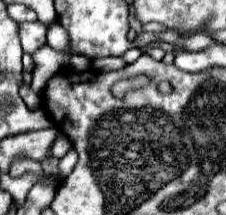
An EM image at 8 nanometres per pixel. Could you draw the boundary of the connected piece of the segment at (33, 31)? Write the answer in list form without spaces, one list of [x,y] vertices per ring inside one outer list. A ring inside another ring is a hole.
[[[21,22],[19,24],[19,38],[21,38],[21,46],[25,54],[33,54],[35,50],[39,50],[39,46],[47,44],[47,30],[51,24],[43,24],[43,22]]]

